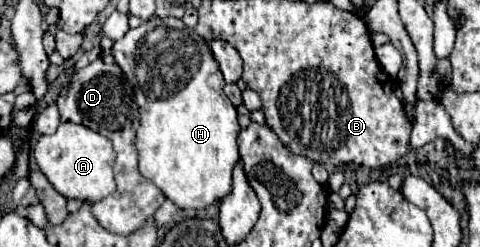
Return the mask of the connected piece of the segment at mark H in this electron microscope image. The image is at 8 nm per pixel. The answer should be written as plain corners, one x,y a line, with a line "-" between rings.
147,19
111,47
135,91
141,125
137,129
139,171
181,209
205,209
231,191
231,171
239,161
237,109
225,99
225,79
205,39
179,19

